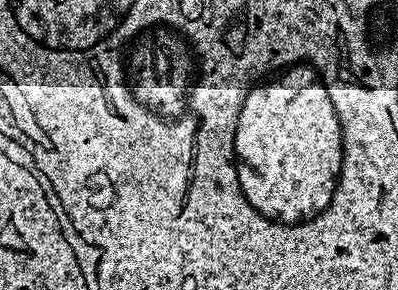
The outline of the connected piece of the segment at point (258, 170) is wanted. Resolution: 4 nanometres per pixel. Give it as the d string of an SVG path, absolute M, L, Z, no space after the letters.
M291 67L282 73L282 77L260 82L246 93L233 141L237 178L244 197L253 209L273 220L278 220L281 213L293 213L293 201L301 201L301 193L293 185L309 181L301 169L309 165L313 149L342 142L334 105L316 74L307 67Z

